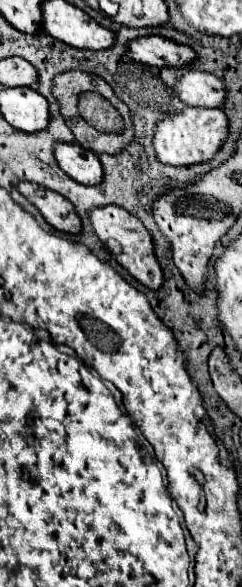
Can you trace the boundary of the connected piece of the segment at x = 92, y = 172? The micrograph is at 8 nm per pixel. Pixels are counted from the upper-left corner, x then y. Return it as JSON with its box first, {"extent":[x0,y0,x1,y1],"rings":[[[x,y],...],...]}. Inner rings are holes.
{"extent":[54,141,102,185],"rings":[[[58,141],[54,143],[54,157],[64,173],[68,173],[80,185],[96,185],[102,179],[102,167],[92,151],[78,143]]]}

